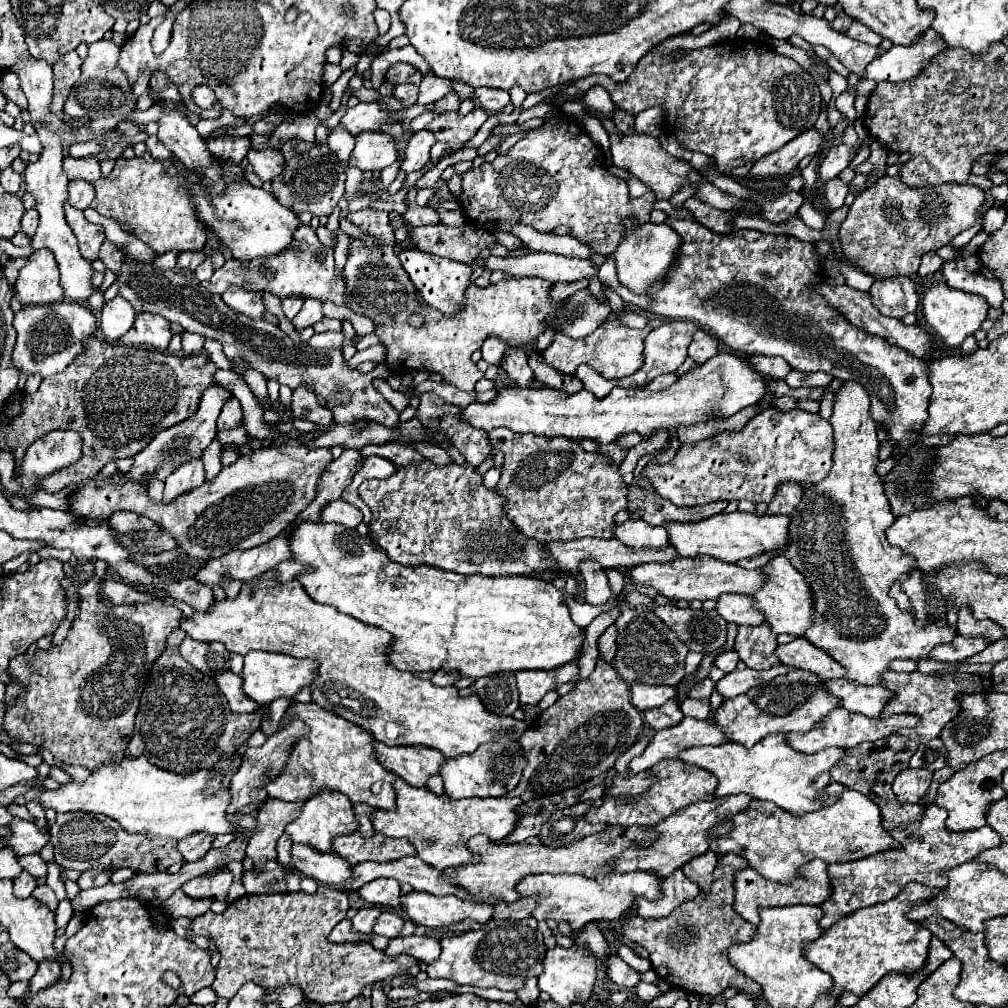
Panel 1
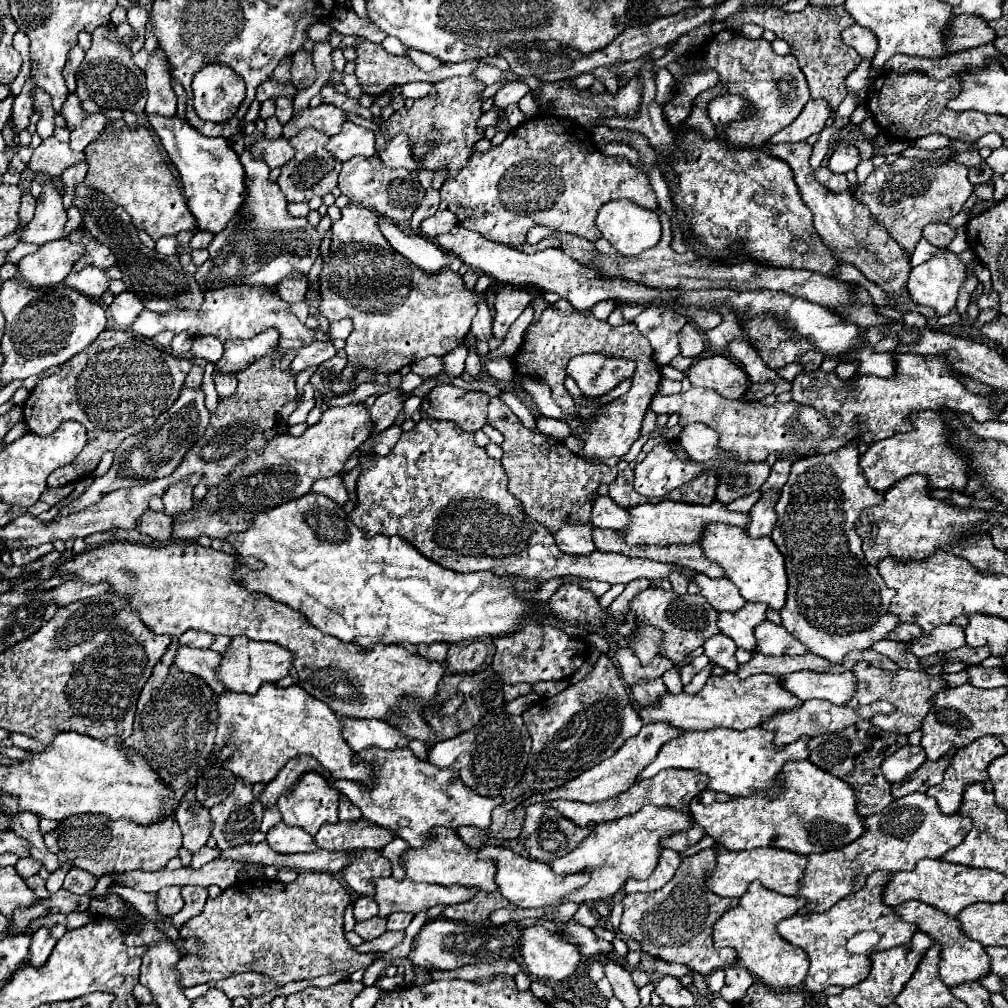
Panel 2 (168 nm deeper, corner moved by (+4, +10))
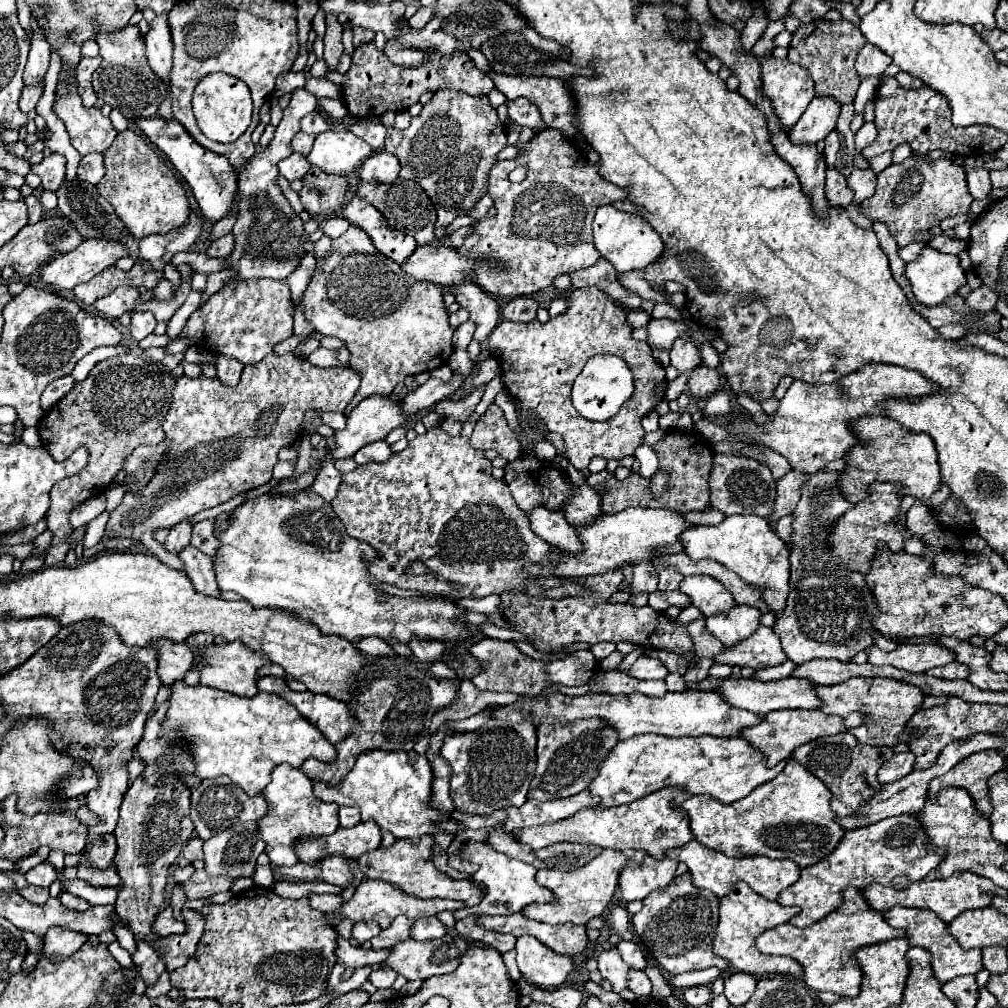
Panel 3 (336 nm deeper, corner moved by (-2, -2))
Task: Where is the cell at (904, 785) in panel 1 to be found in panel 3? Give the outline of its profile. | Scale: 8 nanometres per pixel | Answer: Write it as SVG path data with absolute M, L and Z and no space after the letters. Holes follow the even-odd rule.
M910 751L898 753L898 755L892 755L888 761L882 763L882 769L878 769L876 777L882 783L890 783L890 781L906 777L906 773L910 773L912 769L914 769L914 755Z

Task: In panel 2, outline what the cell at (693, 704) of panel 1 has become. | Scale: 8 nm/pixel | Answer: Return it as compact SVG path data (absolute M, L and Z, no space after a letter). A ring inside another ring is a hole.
M706 667L704 671L700 671L688 685L684 685L684 693L688 693L688 695L696 695L696 693L700 693L708 677L710 677L710 667Z

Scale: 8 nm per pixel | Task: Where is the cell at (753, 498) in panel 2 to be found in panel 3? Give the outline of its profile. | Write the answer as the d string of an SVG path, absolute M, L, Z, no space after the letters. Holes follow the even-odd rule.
M706 507L706 511L702 511L702 513L698 513L698 511L684 513L684 519L692 525L718 525L720 521L724 521L724 517L726 517L724 513L714 511L710 507Z

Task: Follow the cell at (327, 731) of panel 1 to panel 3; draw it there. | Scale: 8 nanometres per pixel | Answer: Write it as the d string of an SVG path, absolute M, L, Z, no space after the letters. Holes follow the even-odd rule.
M180 679L180 681L174 681L174 683L170 685L170 691L172 691L172 695L170 695L170 699L168 699L170 709L166 711L162 735L166 735L168 731L178 731L178 733L180 733L182 741L186 741L186 747L190 749L190 757L196 761L196 771L194 771L194 775L200 777L200 779L212 779L212 777L218 777L218 775L226 775L226 777L230 777L238 787L242 787L248 795L258 795L258 793L268 785L268 781L270 781L270 771L272 771L276 765L280 765L280 763L288 763L288 765L292 765L292 767L300 767L308 757L314 757L314 759L318 759L318 761L332 761L332 759L334 759L334 745L328 743L326 739L322 739L322 733L318 733L318 729L316 729L314 725L310 725L310 721L306 721L288 701L282 701L282 697L274 697L272 693L258 693L258 695L246 699L246 697L236 697L236 695L218 691L218 689L200 685L200 683L198 683L198 685L186 685L182 679Z

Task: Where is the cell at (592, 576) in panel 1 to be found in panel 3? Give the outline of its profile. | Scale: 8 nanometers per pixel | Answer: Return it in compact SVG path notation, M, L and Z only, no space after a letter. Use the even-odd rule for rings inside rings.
M534 507L528 513L528 519L530 519L530 529L550 545L564 549L568 553L578 553L582 549L576 529L570 523L566 523L562 511Z

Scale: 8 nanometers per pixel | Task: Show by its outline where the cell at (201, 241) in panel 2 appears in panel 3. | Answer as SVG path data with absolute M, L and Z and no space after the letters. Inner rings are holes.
M234 233L212 241L212 245L208 247L206 255L208 257L228 257L232 253L232 249L234 249Z

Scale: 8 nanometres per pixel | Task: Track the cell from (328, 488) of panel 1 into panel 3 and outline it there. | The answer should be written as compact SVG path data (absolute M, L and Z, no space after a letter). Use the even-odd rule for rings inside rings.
M454 373L450 383L440 381L440 379L428 379L424 385L420 385L416 391L412 391L406 399L402 399L402 407L406 409L408 419L414 419L418 411L424 411L430 405L454 395L462 383L464 383L464 377L458 373Z

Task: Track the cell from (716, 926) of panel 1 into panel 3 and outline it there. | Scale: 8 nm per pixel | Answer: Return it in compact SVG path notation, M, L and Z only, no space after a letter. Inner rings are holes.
M690 873L674 877L666 889L656 889L650 893L644 907L632 917L632 923L646 955L672 975L708 967L718 967L720 971L728 969L728 961L712 955L710 949L718 923L718 897L706 889L694 887Z

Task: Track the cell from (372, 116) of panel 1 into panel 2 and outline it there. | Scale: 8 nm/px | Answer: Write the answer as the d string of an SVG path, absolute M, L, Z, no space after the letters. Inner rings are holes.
M322 103L316 109L304 109L296 117L292 117L284 125L284 137L286 139L294 137L300 129L306 129L306 127L314 127L314 129L320 129L322 133L336 135L336 133L340 133L340 129L346 121L348 121L348 115L344 109Z

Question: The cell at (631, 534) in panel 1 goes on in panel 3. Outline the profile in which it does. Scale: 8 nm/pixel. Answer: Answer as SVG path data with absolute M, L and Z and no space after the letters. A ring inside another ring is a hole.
M572 485L570 501L564 507L566 521L570 521L570 525L578 527L578 525L586 525L600 513L602 511L598 509L598 493L588 485L584 485L584 487Z

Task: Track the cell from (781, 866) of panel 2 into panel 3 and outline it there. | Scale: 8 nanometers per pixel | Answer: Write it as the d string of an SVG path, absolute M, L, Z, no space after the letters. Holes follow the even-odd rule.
M690 841L690 845L670 849L666 853L666 857L686 863L690 869L690 875L692 875L692 883L700 889L714 891L718 897L726 895L736 881L746 881L754 893L758 893L770 901L776 901L778 893L782 889L790 887L798 879L798 873L800 873L800 867L790 859L770 859L770 857L760 857L760 855L728 857L716 849L708 849L706 845L702 845L698 841Z

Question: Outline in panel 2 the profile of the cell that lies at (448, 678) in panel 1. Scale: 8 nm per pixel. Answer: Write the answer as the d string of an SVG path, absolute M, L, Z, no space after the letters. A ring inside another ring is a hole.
M420 645L418 647L420 657L424 657L428 661L436 661L436 663L444 663L446 653L448 653L448 645Z

